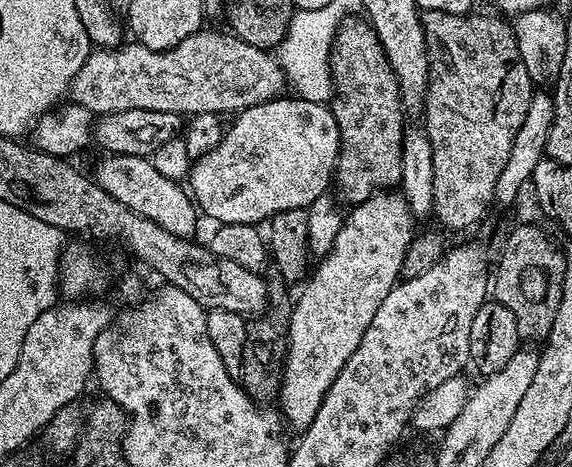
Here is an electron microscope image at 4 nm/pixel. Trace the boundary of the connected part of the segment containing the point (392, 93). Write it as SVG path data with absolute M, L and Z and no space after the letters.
M346 18L337 29L329 73L333 79L333 117L339 126L341 149L337 155L335 188L350 205L361 204L372 194L401 182L401 143L407 117L401 107L401 91L385 51L368 19Z

